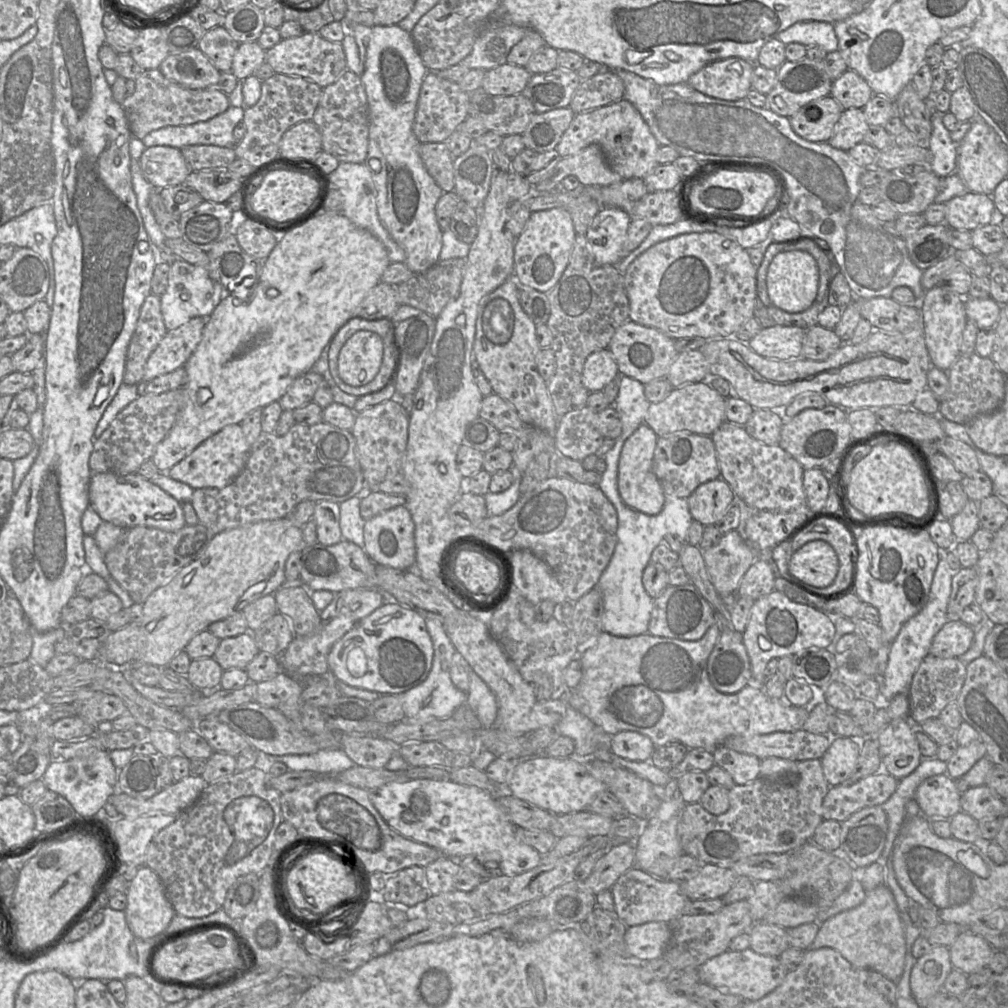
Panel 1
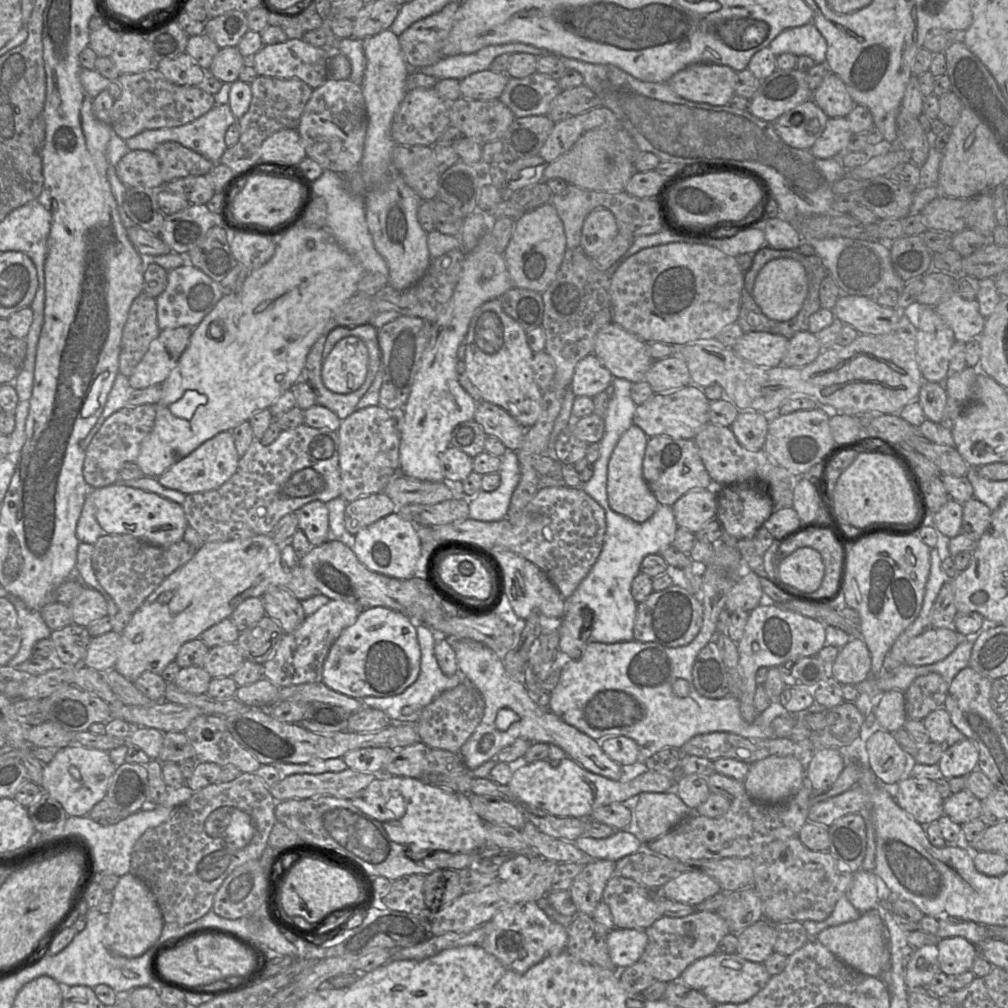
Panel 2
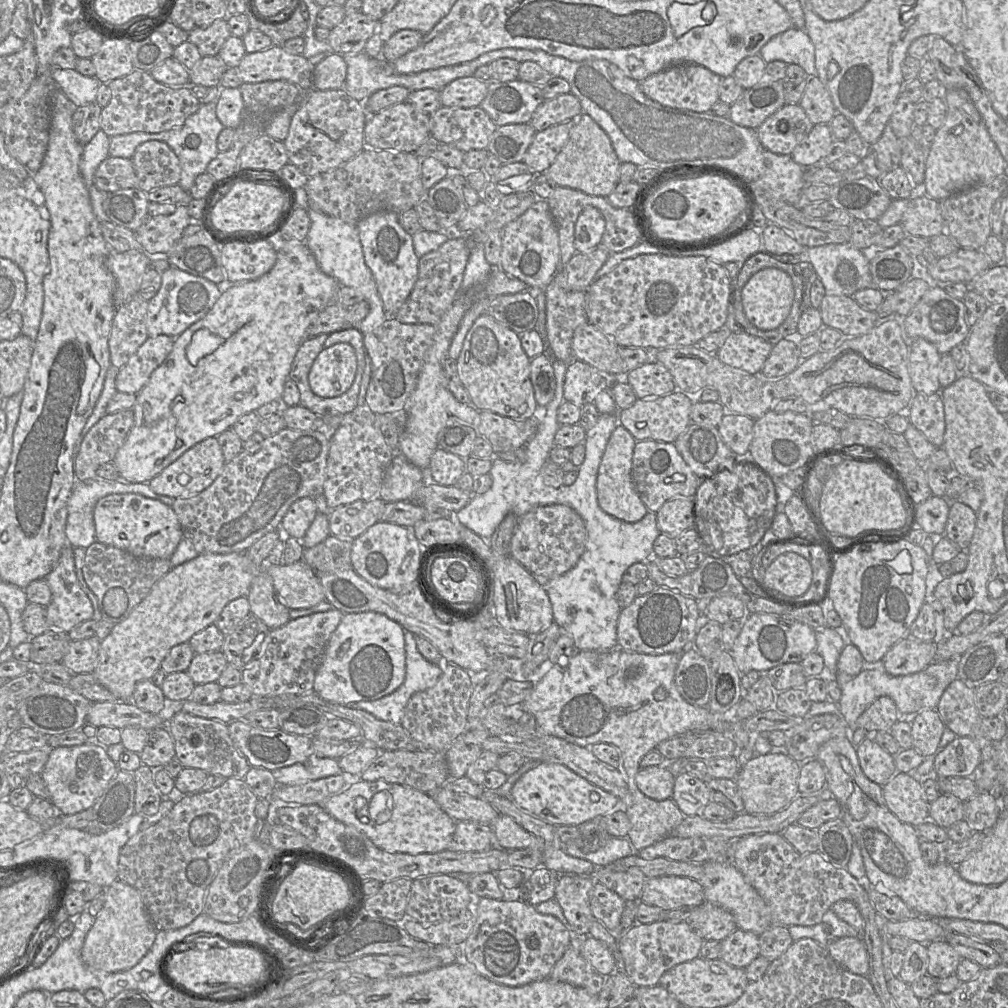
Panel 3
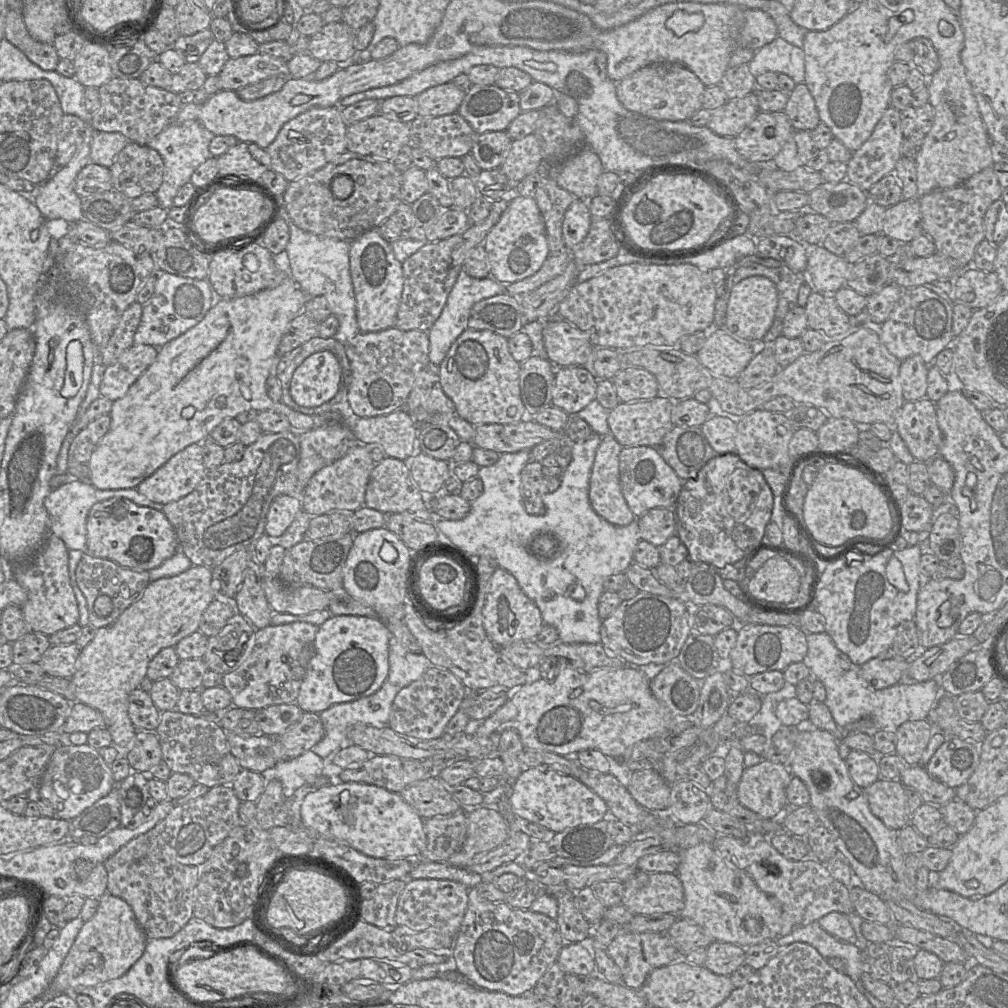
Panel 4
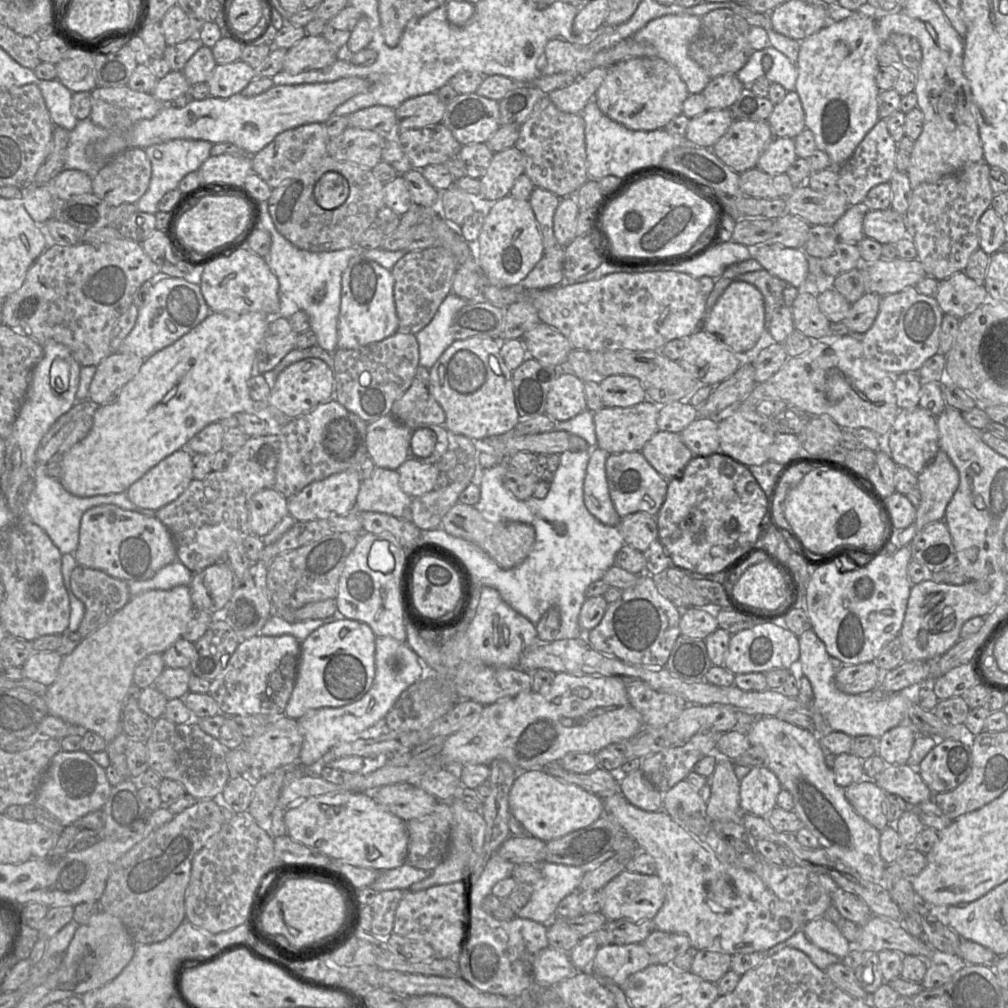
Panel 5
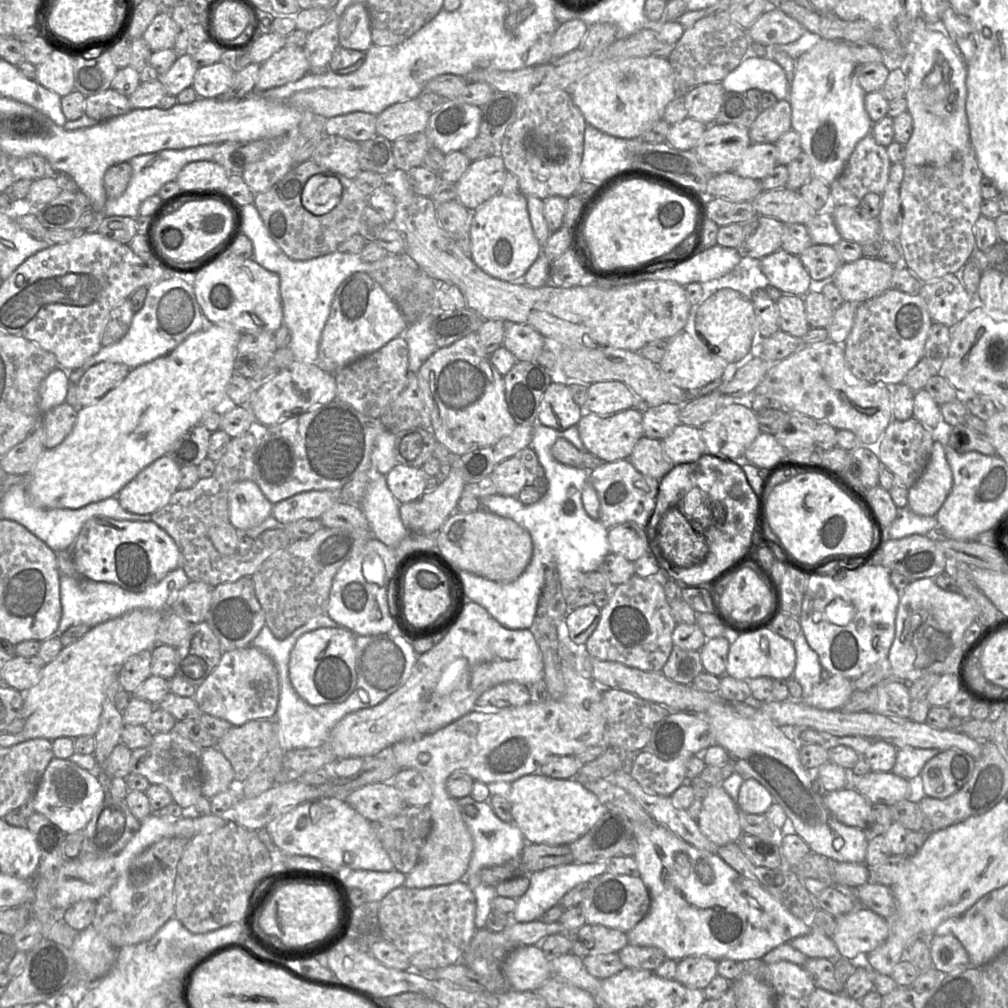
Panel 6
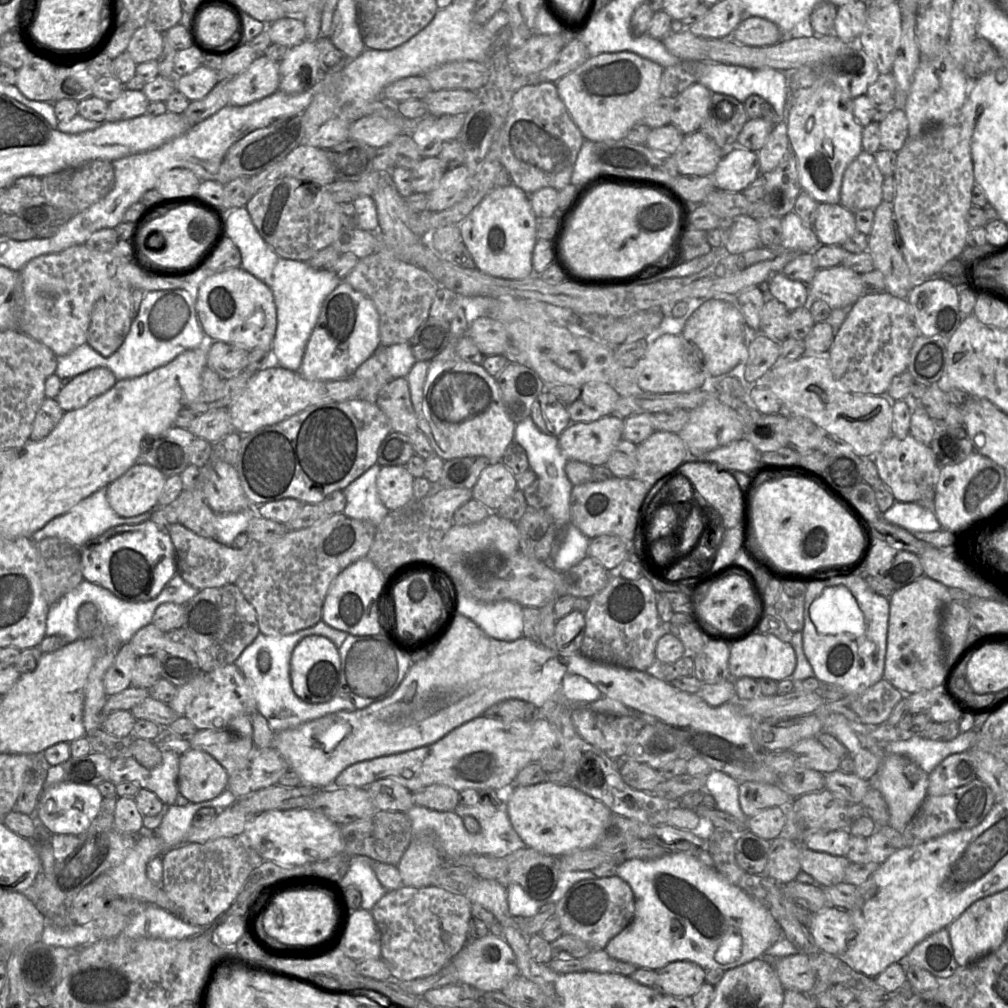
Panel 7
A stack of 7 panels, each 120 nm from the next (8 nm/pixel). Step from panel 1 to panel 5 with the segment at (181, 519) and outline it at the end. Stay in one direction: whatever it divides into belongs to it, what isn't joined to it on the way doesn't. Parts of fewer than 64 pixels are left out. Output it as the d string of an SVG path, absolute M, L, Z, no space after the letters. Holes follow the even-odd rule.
M101 505L86 511L80 521L79 542L74 553L76 563L100 570L109 576L126 582L145 581L153 578L163 567L176 560L176 546L167 527L156 517L122 509L116 505Z

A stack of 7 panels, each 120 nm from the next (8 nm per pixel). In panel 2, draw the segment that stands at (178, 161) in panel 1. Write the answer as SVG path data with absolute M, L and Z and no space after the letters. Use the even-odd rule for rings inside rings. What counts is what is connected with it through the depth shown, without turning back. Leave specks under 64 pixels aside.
M129 151L115 169L119 179L127 187L161 189L165 185L153 151Z

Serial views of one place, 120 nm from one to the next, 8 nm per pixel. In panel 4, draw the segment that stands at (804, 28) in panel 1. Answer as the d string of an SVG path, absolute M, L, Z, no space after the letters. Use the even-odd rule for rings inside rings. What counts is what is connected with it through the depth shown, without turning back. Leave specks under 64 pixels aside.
M778 36L757 50L748 65L750 72L755 77L765 72L775 72L790 76L796 84L805 80L803 48L797 47Z

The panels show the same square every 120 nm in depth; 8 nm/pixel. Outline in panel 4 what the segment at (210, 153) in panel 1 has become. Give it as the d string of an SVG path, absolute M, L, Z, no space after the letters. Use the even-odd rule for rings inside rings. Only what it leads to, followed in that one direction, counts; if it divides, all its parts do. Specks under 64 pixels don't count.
M131 142L119 152L109 169L112 190L134 199L159 189L163 182L164 161L155 149Z

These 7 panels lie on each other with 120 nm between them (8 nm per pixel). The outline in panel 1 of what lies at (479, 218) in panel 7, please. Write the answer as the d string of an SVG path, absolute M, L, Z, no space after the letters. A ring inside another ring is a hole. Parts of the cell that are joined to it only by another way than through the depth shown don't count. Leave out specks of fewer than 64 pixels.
M564 207L531 213L514 245L514 277L519 285L547 292L561 278L566 269L576 238L573 221Z

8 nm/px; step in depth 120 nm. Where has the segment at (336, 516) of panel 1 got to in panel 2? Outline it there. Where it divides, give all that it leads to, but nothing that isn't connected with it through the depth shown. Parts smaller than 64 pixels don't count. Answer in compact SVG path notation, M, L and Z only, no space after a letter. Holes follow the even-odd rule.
M312 501L295 511L298 527L312 546L319 546L330 538L329 512L322 501Z

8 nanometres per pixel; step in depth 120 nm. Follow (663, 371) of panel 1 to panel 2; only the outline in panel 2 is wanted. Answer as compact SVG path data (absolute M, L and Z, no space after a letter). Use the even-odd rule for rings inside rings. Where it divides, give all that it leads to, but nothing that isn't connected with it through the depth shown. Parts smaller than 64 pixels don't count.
M613 322L598 331L593 353L614 378L623 378L631 383L644 381L647 371L654 362L648 353L648 343Z

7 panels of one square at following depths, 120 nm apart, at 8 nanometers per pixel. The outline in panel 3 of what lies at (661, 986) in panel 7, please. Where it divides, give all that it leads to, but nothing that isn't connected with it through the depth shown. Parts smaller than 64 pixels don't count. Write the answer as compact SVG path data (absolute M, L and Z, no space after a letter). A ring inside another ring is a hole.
M736 929L721 941L720 958L736 968L747 967L760 956L759 936L741 929Z

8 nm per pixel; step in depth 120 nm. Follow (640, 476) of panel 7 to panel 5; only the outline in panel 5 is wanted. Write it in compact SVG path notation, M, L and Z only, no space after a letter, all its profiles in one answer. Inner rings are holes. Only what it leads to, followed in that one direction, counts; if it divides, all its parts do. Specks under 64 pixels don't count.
M698 418L679 433L694 457L710 456L720 452L718 421Z

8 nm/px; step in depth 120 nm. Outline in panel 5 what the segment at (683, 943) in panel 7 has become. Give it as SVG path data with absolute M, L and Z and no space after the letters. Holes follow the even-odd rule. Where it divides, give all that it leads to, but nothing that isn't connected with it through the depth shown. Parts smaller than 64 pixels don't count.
M621 792L602 799L606 816L613 818L636 841L637 848L651 855L656 863L656 875L665 887L663 906L652 919L655 931L686 935L692 952L712 950L729 954L768 952L770 948L791 938L802 929L804 922L792 908L776 897L754 873L721 861L709 849L676 823L665 810L647 811L631 804Z

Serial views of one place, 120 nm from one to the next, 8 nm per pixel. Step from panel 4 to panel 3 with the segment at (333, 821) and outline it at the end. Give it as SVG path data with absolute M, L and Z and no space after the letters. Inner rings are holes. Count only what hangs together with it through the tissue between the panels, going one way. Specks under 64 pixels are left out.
M353 779L349 787L321 805L334 819L353 826L372 843L390 853L434 853L450 848L455 822L437 804L433 794L382 780Z

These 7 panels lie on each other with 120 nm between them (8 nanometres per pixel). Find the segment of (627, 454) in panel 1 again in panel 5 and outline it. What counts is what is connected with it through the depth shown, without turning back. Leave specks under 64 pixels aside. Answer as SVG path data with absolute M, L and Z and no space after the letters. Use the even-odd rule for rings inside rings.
M597 446L591 449L583 498L586 508L596 519L607 526L617 526L622 518L616 512L609 494L605 470L608 457L609 453Z

